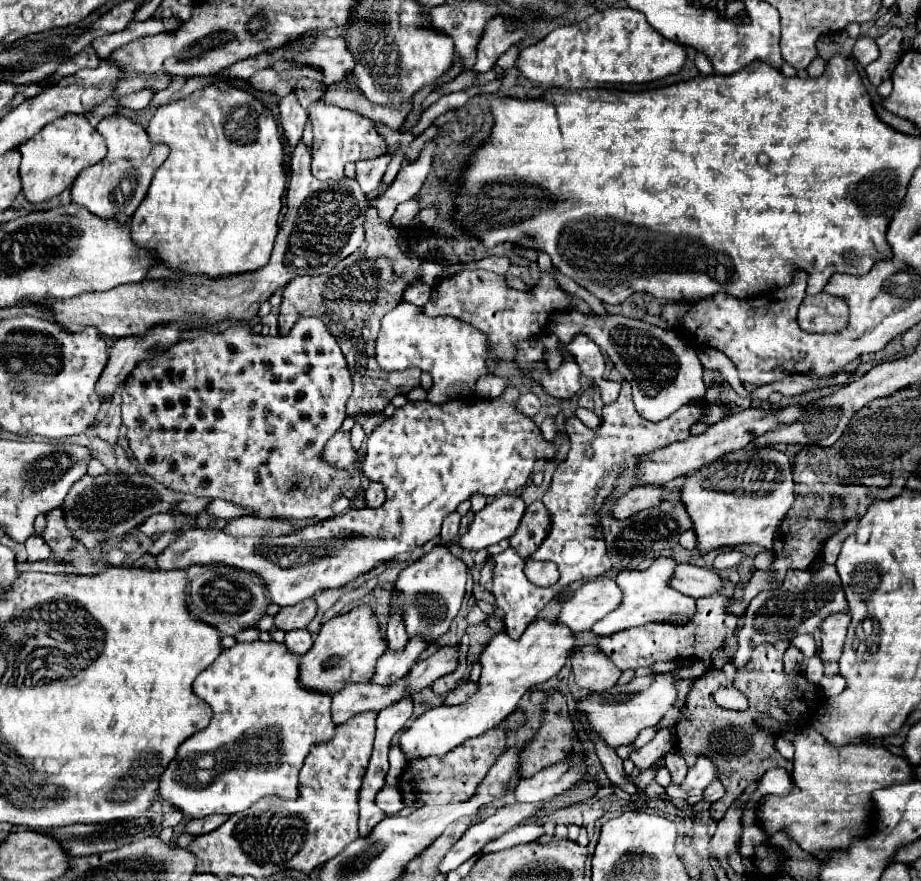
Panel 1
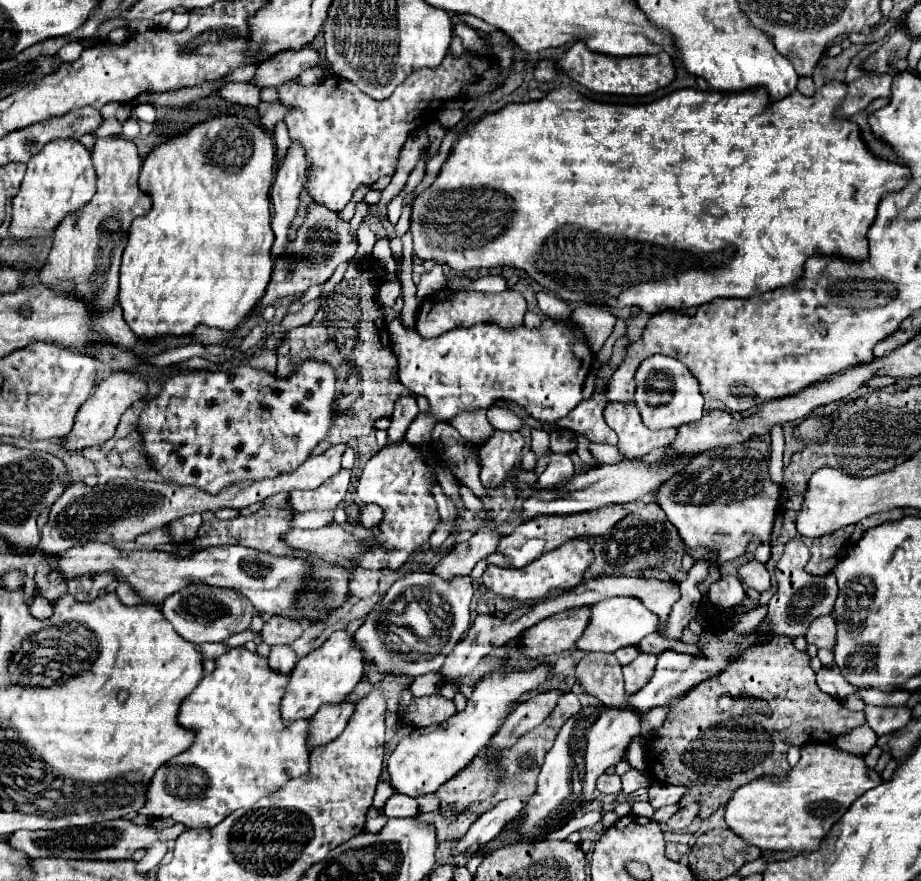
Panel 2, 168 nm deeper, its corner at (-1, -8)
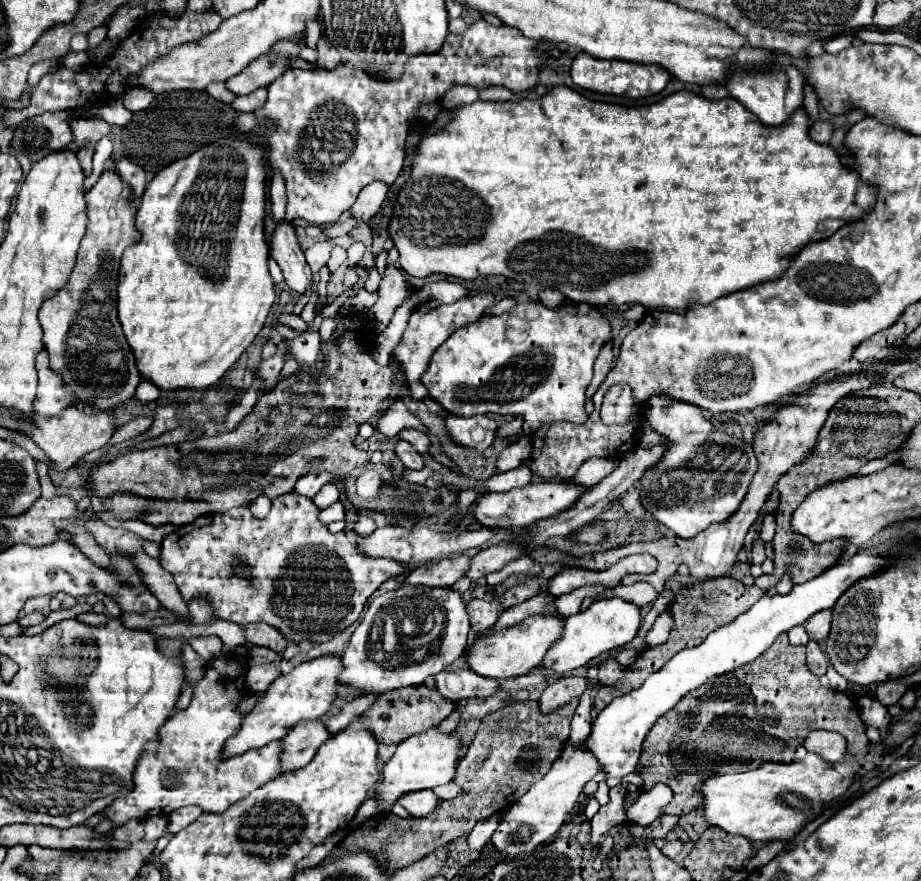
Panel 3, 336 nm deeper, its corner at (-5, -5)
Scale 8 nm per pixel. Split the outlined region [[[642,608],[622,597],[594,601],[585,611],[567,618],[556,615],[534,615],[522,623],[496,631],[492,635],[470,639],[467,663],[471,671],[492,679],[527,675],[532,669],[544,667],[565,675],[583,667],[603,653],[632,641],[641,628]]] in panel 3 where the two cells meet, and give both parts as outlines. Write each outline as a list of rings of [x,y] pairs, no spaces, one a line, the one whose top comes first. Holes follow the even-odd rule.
[[[610,597],[594,601],[585,611],[565,618],[565,627],[562,639],[552,645],[543,660],[544,668],[553,670],[559,675],[565,675],[583,667],[603,653],[614,650],[615,647],[626,645],[632,641],[641,628],[642,608],[636,603],[630,603],[622,597]]]
[[[534,615],[530,616],[522,623],[496,631],[492,635],[470,639],[467,650],[467,663],[471,671],[484,677],[492,679],[506,679],[527,675],[532,669],[543,666],[546,653],[551,650],[552,645],[562,639],[565,627],[565,617],[556,615]]]

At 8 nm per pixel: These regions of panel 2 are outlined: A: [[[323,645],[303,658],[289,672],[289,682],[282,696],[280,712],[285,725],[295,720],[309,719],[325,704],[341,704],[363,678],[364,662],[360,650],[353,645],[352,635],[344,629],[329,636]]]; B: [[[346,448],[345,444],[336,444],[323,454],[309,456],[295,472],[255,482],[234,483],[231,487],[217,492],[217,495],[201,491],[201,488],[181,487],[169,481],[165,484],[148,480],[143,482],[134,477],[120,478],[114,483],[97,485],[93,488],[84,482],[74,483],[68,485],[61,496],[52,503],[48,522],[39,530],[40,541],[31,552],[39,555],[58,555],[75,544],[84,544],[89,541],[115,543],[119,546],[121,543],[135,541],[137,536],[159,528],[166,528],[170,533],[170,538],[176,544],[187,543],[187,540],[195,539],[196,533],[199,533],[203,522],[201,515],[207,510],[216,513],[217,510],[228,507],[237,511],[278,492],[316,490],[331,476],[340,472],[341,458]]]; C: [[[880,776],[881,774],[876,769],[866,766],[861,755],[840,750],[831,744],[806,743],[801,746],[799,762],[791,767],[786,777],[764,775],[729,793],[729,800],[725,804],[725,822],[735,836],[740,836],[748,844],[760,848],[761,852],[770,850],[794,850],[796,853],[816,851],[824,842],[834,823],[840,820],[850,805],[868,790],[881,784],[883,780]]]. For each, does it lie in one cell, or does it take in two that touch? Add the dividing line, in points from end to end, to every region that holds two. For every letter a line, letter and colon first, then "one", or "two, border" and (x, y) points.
A: one
B: two, border (200, 515), (194, 512), (180, 516), (171, 521), (166, 527)
C: one

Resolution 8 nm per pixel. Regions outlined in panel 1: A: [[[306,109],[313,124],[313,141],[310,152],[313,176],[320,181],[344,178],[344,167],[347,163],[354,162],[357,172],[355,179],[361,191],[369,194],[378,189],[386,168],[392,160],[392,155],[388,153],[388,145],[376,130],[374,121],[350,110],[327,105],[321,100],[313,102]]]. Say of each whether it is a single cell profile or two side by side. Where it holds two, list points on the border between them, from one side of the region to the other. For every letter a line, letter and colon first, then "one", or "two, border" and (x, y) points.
A: two, border (387, 153), (370, 158), (354, 162)

